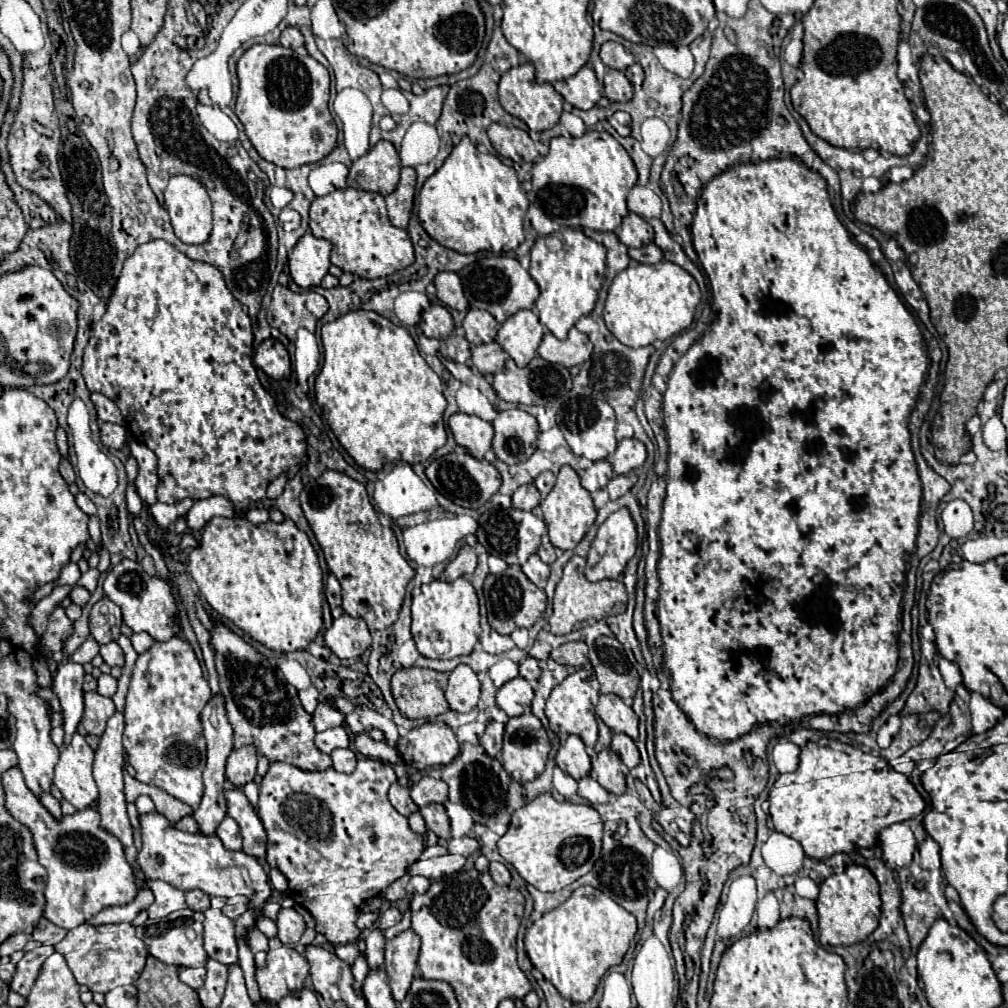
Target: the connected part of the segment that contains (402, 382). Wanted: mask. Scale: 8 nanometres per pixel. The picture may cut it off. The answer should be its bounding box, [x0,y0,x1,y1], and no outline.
[316,310,446,470]

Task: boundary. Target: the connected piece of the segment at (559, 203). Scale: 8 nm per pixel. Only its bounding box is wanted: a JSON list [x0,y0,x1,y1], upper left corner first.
[532,130,638,230]

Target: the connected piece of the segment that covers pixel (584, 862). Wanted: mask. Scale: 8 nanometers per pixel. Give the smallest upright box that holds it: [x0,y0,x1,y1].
[498,792,604,892]

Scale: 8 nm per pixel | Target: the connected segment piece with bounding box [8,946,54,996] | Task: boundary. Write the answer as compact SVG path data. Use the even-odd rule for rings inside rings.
M38 946L32 952L26 952L24 958L16 964L16 974L8 982L10 990L18 992L20 996L28 996L32 984L36 982L36 976L40 972L40 964L54 952L54 946Z

